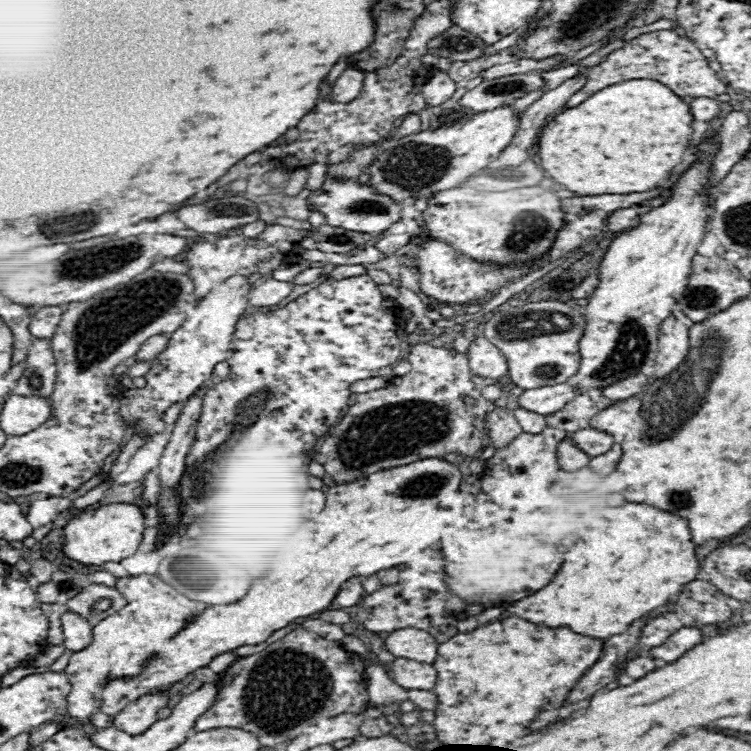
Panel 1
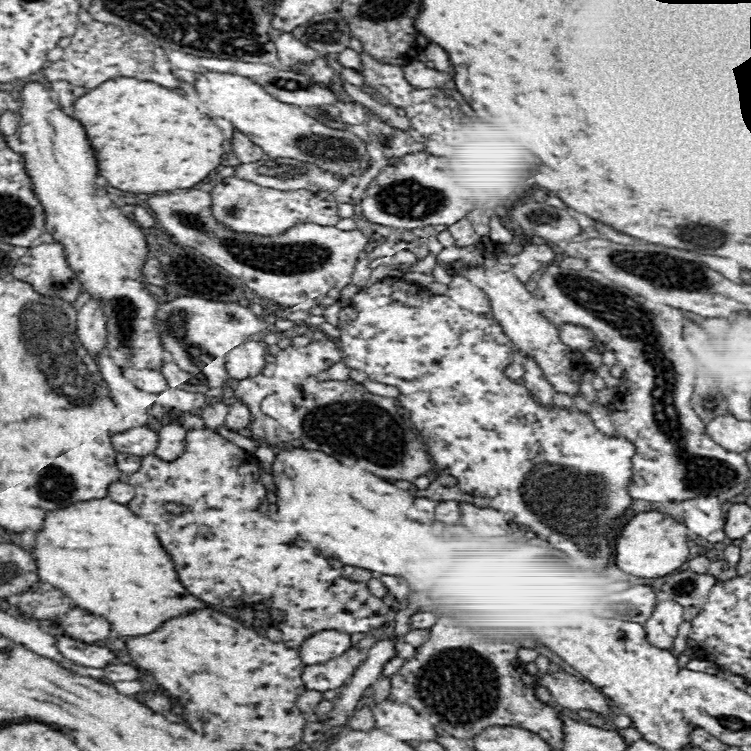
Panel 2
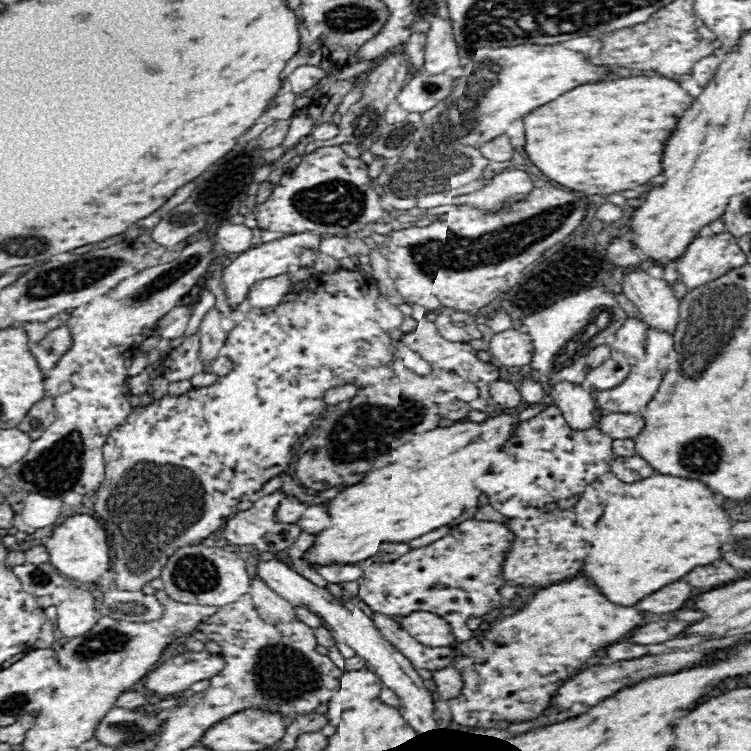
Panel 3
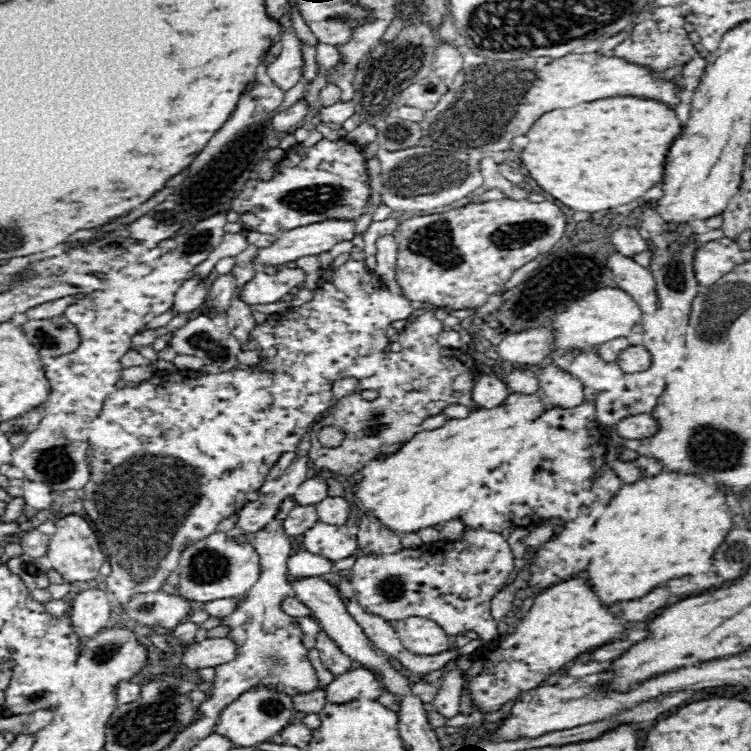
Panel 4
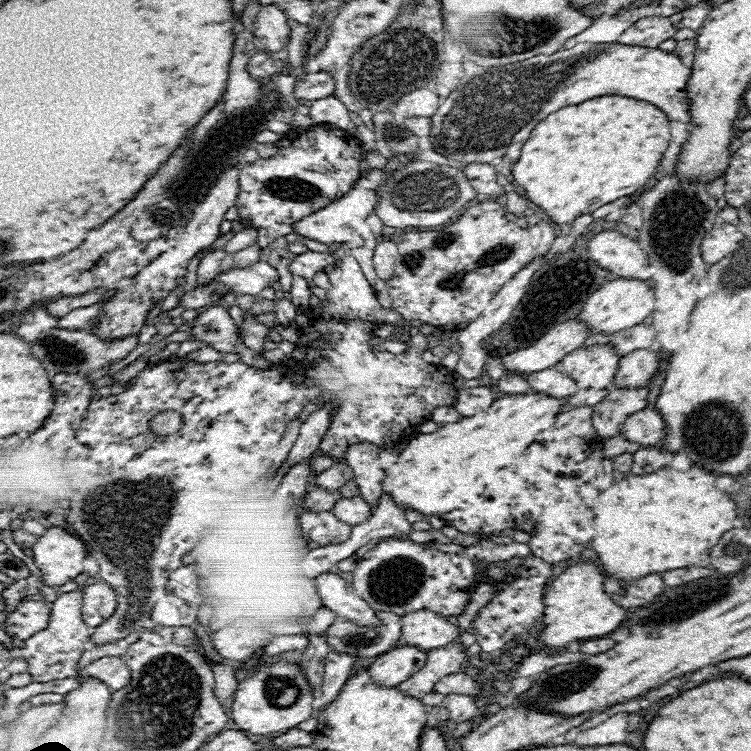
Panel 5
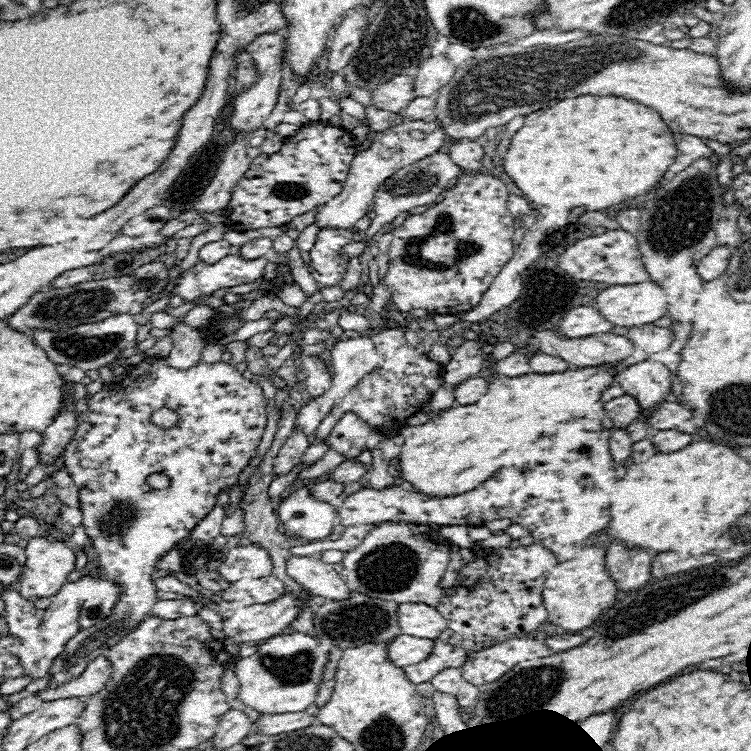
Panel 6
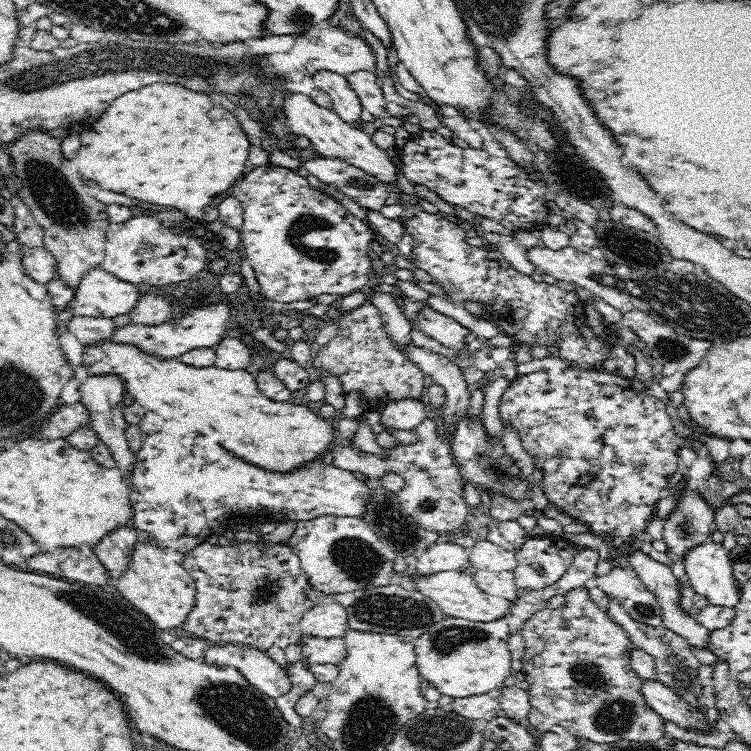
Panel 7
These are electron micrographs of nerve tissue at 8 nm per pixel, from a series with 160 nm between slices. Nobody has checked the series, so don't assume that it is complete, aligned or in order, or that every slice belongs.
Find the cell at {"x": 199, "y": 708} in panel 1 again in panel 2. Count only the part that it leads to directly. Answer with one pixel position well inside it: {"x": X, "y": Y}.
{"x": 589, "y": 746}

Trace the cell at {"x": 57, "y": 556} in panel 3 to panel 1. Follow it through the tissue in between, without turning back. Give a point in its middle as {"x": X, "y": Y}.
{"x": 109, "y": 534}

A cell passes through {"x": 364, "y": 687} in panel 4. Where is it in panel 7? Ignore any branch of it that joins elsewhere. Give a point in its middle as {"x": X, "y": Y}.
{"x": 320, "y": 650}

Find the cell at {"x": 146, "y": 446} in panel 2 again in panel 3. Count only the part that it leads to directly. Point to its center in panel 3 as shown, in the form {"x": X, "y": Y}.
{"x": 619, "y": 426}

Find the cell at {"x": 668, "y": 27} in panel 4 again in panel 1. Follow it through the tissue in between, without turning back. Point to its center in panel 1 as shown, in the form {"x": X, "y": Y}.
{"x": 677, "y": 61}

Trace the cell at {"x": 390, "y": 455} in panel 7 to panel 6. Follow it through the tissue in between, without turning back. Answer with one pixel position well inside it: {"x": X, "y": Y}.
{"x": 303, "y": 513}

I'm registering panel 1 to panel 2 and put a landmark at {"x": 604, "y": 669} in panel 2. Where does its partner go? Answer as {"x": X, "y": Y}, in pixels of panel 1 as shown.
{"x": 137, "y": 664}

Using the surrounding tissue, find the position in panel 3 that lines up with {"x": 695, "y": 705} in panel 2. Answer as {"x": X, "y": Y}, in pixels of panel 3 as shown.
{"x": 33, "y": 697}

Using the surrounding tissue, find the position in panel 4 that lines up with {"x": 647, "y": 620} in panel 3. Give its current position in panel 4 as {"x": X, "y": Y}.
{"x": 627, "y": 637}

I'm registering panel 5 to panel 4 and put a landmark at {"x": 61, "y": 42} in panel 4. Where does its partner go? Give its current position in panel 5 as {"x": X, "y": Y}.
{"x": 47, "y": 41}

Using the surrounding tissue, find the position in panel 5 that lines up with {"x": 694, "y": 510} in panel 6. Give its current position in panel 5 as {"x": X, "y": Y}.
{"x": 685, "y": 523}

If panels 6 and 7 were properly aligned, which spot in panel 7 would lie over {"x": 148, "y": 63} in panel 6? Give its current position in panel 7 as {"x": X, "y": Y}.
{"x": 613, "y": 51}

